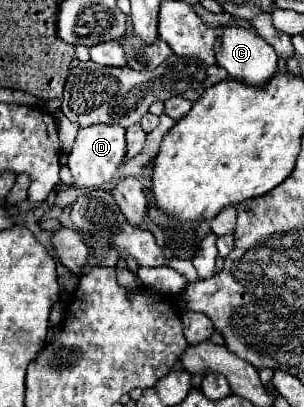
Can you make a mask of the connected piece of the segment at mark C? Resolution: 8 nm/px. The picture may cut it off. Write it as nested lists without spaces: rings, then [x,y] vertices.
[[[239,22],[223,24],[223,36],[219,38],[215,50],[217,64],[229,72],[229,76],[239,78],[253,86],[263,86],[277,72],[277,54],[257,32],[243,28]]]

